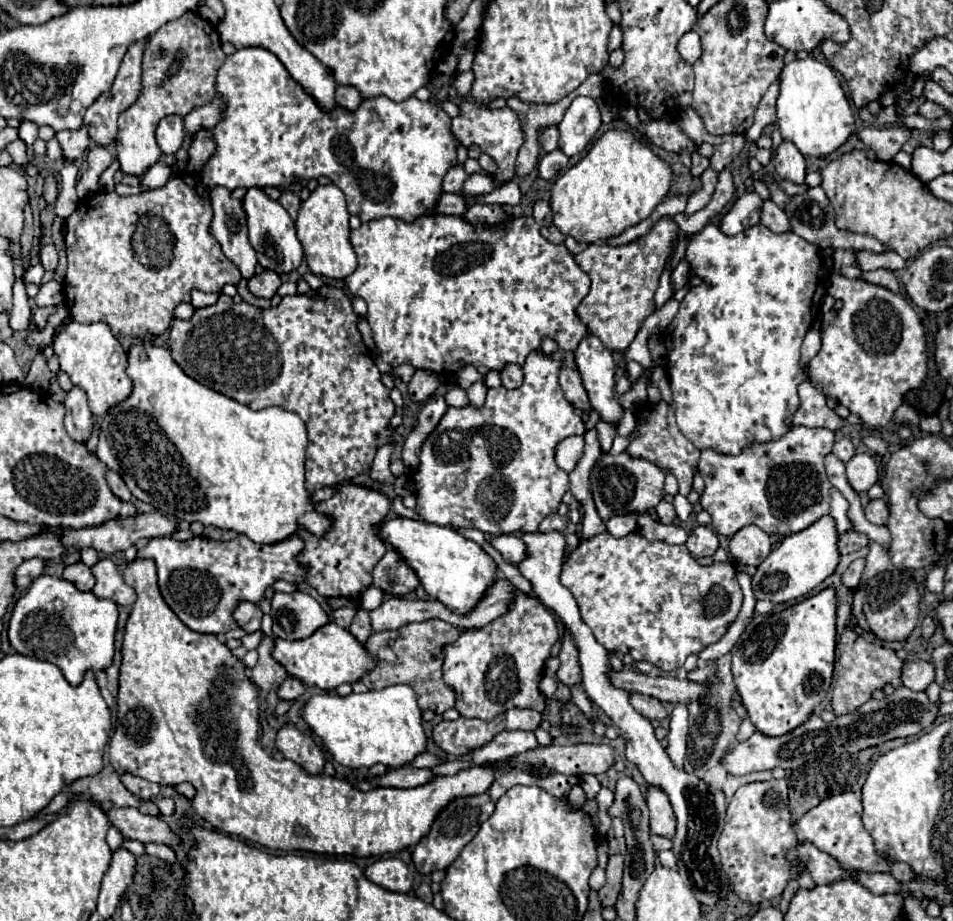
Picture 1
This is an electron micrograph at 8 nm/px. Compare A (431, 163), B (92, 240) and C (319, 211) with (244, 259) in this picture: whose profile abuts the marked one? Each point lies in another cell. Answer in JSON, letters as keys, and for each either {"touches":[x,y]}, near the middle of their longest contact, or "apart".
{"A":{"touches":[220,186]},"B":{"touches":[217,240]},"C":"apart"}

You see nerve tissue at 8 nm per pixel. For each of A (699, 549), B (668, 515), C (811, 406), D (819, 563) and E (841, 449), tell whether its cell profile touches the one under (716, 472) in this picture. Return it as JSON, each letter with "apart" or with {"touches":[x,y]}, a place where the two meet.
{"A":{"touches":[714,530]},"B":"apart","C":{"touches":[817,427]},"D":{"touches":[815,522]},"E":{"touches":[833,443]}}

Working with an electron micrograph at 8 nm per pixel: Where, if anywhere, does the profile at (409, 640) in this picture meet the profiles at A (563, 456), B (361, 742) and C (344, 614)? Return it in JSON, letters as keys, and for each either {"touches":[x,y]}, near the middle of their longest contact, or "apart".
{"A":"apart","B":{"touches":[403,684]},"C":"apart"}

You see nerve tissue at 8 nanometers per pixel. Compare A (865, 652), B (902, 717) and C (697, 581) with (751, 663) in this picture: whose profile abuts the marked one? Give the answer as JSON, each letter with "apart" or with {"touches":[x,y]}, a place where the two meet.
{"A":{"touches":[832,668]},"B":{"touches":[785,733]},"C":"apart"}

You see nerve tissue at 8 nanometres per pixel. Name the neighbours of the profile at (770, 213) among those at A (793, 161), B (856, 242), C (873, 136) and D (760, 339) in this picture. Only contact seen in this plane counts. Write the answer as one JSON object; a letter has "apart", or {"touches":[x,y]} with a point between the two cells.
{"A":"apart","B":{"touches":[787,217]},"C":"apart","D":{"touches":[773,230]}}

